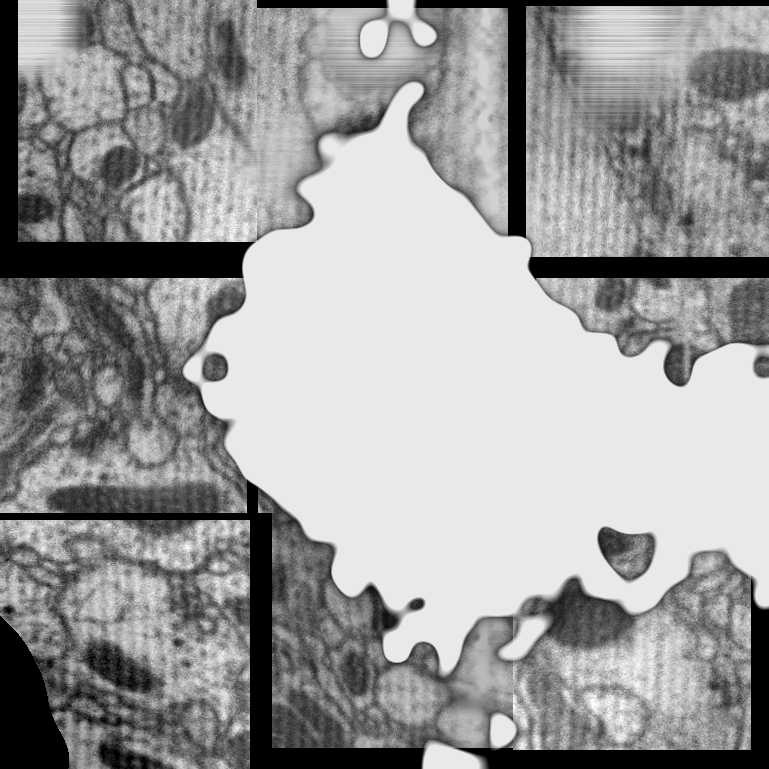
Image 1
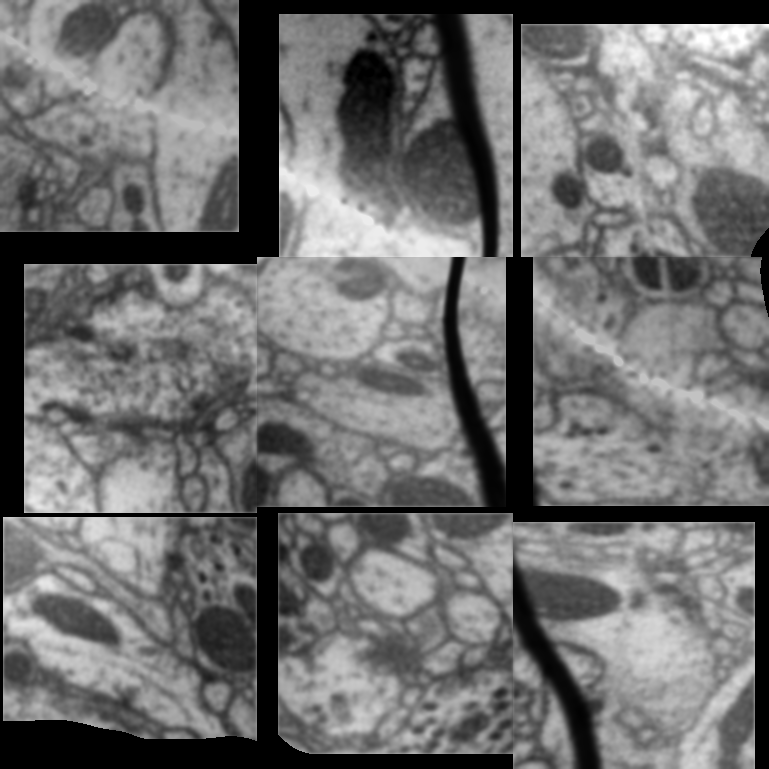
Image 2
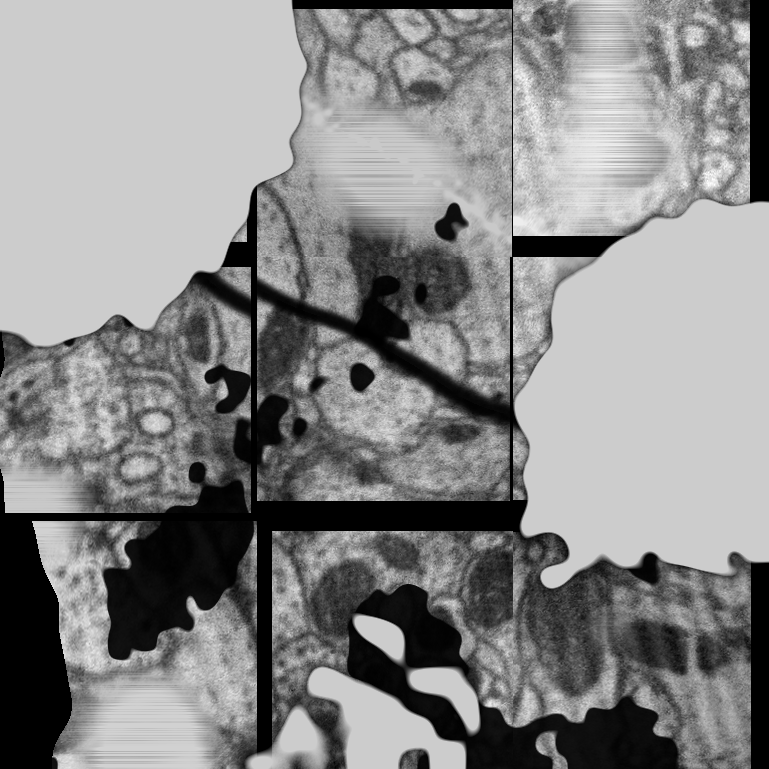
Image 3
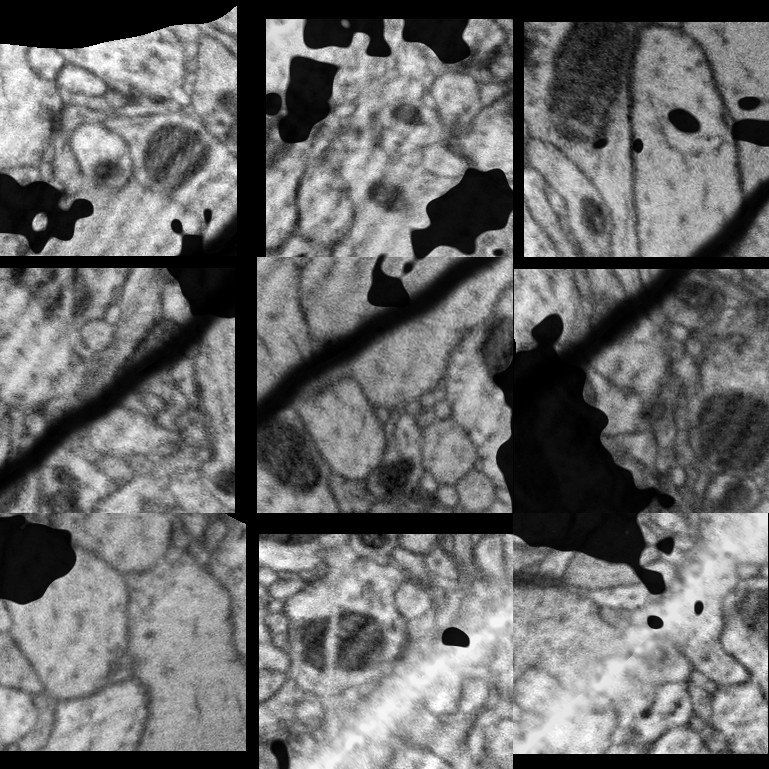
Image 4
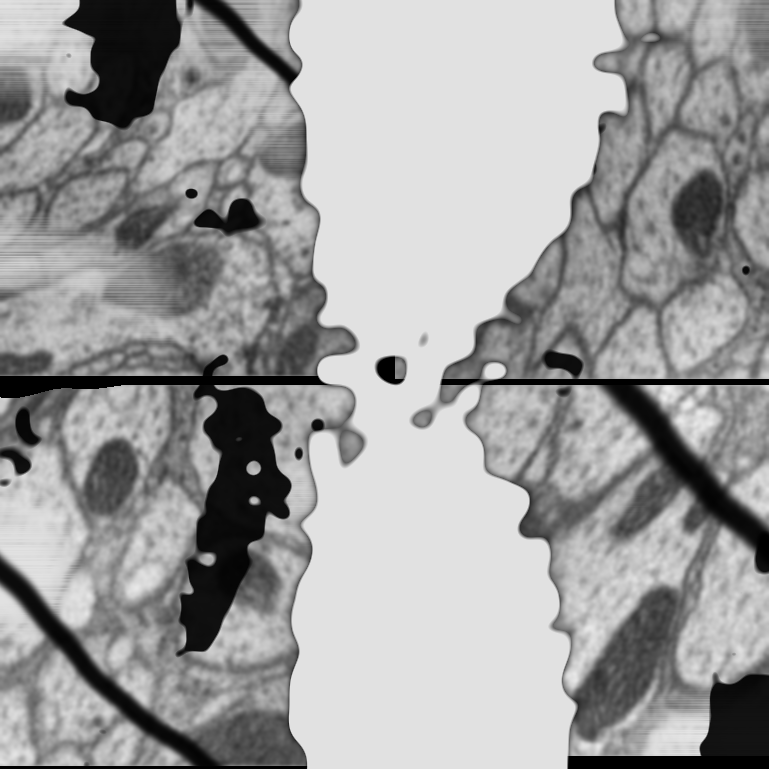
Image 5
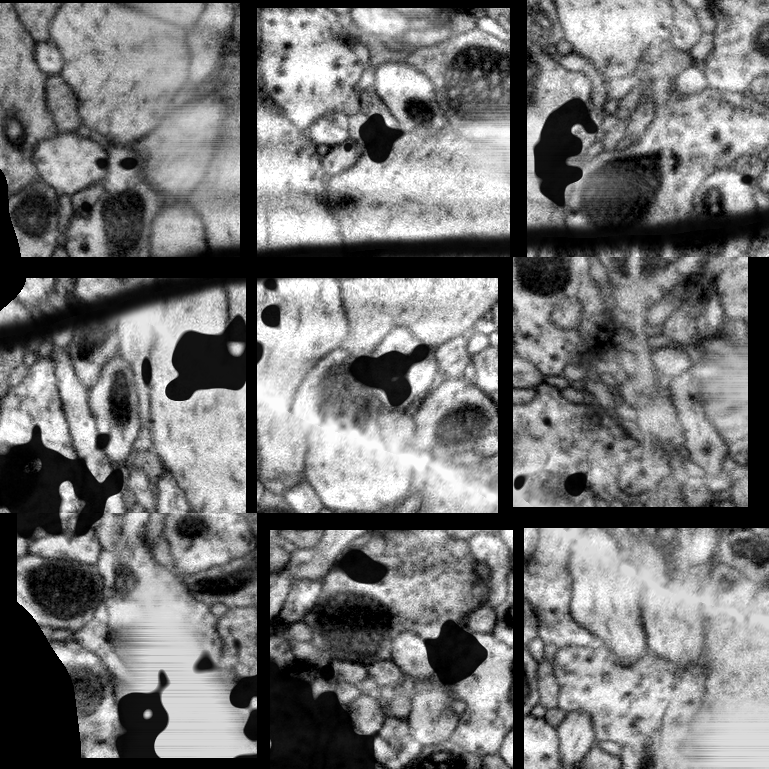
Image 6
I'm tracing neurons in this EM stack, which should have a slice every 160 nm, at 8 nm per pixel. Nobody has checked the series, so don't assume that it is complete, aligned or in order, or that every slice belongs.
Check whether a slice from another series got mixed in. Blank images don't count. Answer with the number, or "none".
5

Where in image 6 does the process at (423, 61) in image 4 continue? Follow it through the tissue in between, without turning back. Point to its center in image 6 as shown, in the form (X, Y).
(705, 445)

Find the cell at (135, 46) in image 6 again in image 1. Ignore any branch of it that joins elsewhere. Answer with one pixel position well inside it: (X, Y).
(170, 16)

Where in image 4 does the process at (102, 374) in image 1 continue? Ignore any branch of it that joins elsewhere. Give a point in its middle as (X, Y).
(586, 206)

